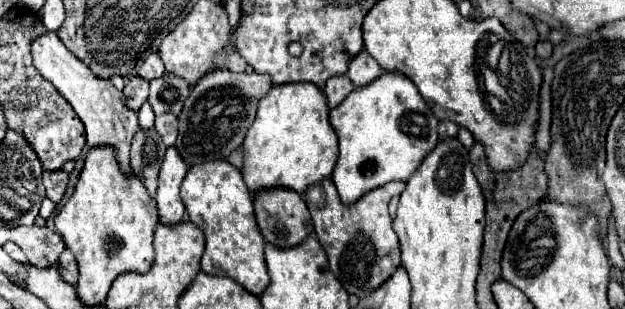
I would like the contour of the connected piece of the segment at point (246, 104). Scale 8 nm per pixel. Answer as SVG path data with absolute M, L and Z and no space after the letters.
M214 70L206 74L186 98L184 110L178 116L178 140L176 150L188 166L196 166L210 160L228 158L246 136L246 130L254 122L258 102L274 86L266 74L236 74L228 70Z

